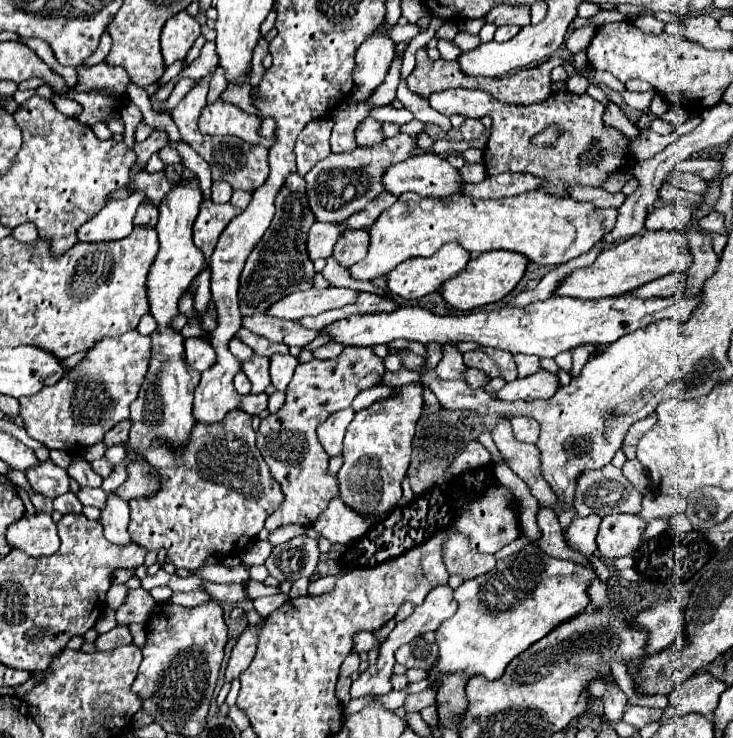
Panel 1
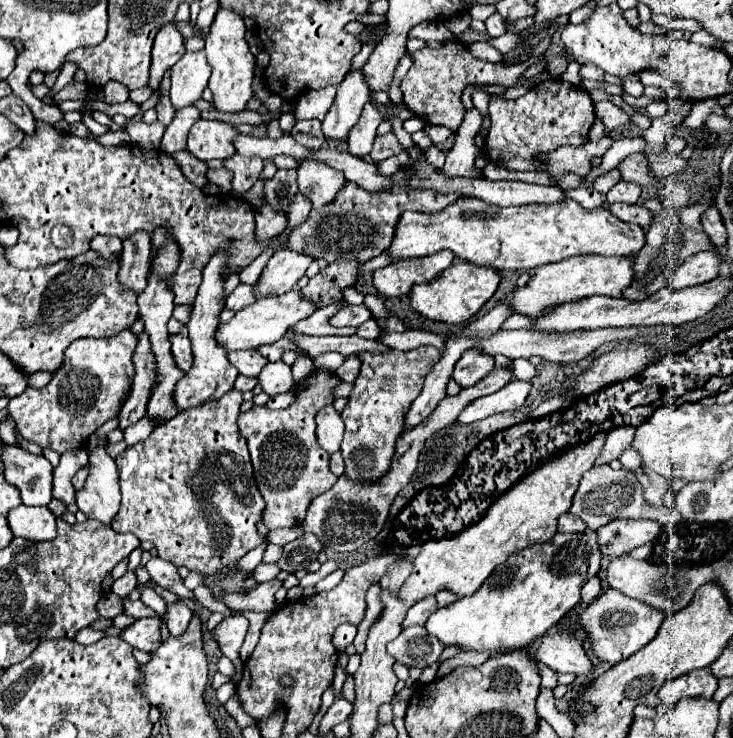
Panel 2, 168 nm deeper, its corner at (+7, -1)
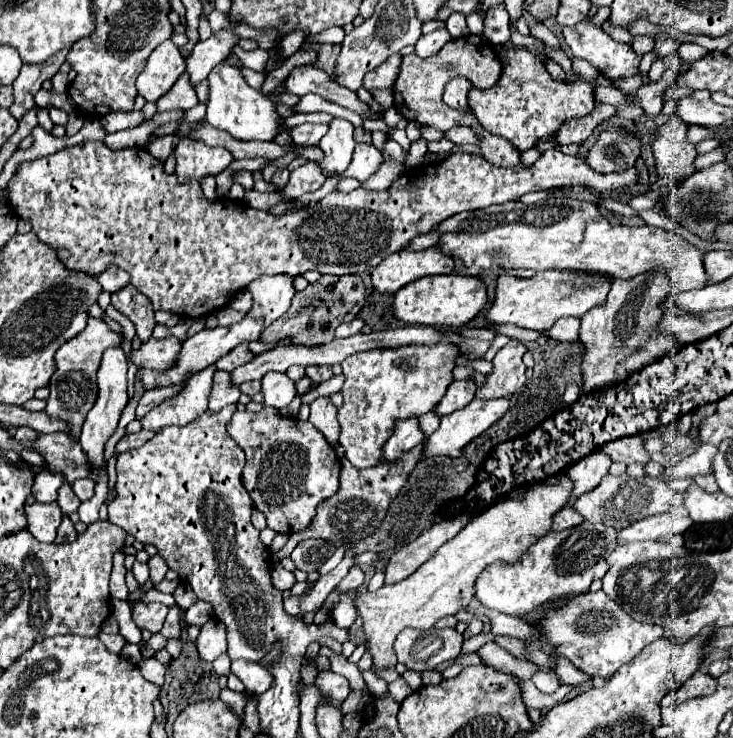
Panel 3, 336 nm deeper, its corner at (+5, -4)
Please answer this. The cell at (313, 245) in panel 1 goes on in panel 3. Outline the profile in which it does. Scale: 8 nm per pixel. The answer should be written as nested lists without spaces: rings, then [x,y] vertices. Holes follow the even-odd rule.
[[[262,275],[248,285],[248,291],[254,297],[250,315],[264,317],[266,325],[278,319],[290,307],[292,297],[296,295],[292,275]]]

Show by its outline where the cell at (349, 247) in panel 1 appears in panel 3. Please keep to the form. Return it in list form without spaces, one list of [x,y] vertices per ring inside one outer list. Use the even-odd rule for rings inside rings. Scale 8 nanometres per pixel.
[[[322,275],[316,283],[310,283],[304,291],[296,293],[286,315],[278,317],[262,333],[264,343],[272,343],[286,335],[292,335],[294,343],[302,345],[322,345],[334,339],[334,331],[340,323],[352,321],[364,305],[364,283],[360,275]]]

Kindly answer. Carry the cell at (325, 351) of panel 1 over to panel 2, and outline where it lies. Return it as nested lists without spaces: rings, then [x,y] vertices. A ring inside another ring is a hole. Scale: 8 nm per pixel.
[[[328,352],[328,354],[324,354],[324,356],[316,356],[314,360],[316,360],[316,362],[314,362],[314,366],[316,366],[316,370],[318,370],[318,372],[336,370],[336,368],[344,362],[344,358],[342,358],[338,352]]]

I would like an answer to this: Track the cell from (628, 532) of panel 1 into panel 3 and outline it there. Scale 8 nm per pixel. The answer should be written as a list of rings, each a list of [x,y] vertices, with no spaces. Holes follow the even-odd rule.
[[[664,513],[654,515],[642,521],[636,521],[634,525],[628,525],[626,529],[618,531],[618,543],[632,543],[632,541],[658,541],[672,533],[682,533],[692,525],[690,517],[678,515],[678,513]]]

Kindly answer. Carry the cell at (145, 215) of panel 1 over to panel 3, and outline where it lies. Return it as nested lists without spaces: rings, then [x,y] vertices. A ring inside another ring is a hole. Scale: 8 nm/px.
[[[126,285],[122,287],[122,291],[114,291],[112,305],[134,323],[136,335],[140,341],[146,341],[152,337],[152,329],[156,325],[152,303],[150,299],[146,299],[146,295],[142,295],[140,291],[134,291],[134,285]]]

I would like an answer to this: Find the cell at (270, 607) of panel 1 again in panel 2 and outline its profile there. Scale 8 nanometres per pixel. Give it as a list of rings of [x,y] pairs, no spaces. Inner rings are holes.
[[[230,616],[230,618],[224,618],[214,630],[212,630],[212,636],[218,644],[218,650],[232,660],[234,664],[234,678],[232,678],[232,684],[236,686],[242,678],[242,660],[238,658],[238,650],[244,642],[244,636],[246,636],[246,630],[248,630],[248,620],[244,616]]]

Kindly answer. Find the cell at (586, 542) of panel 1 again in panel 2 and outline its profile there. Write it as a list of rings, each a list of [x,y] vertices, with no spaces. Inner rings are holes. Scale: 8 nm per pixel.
[[[564,514],[558,520],[558,532],[584,532],[584,530],[586,530],[586,524],[578,516]]]

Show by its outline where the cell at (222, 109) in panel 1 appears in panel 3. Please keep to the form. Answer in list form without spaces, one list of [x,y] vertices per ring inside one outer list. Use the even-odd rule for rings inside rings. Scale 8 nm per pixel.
[[[180,139],[174,155],[178,161],[178,181],[202,179],[204,175],[218,175],[234,161],[230,151],[222,147],[206,147],[206,143],[198,143],[194,139]]]

